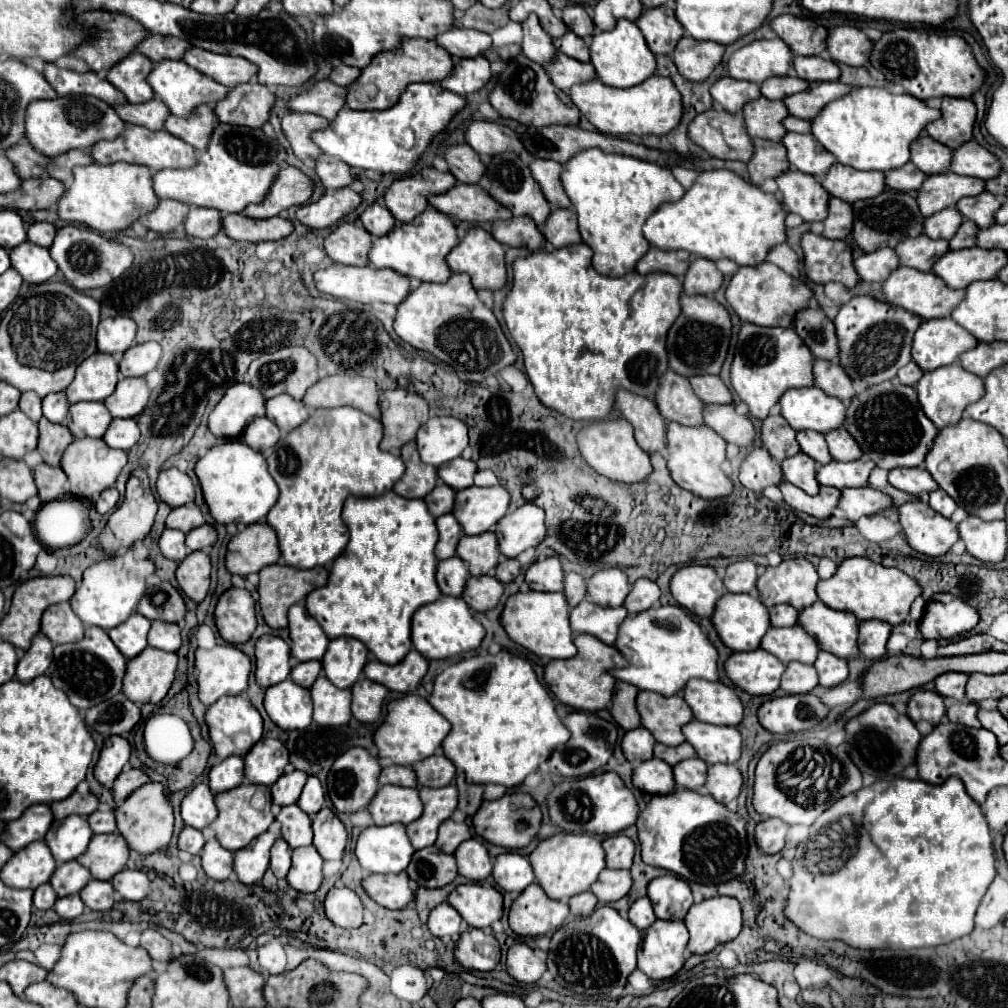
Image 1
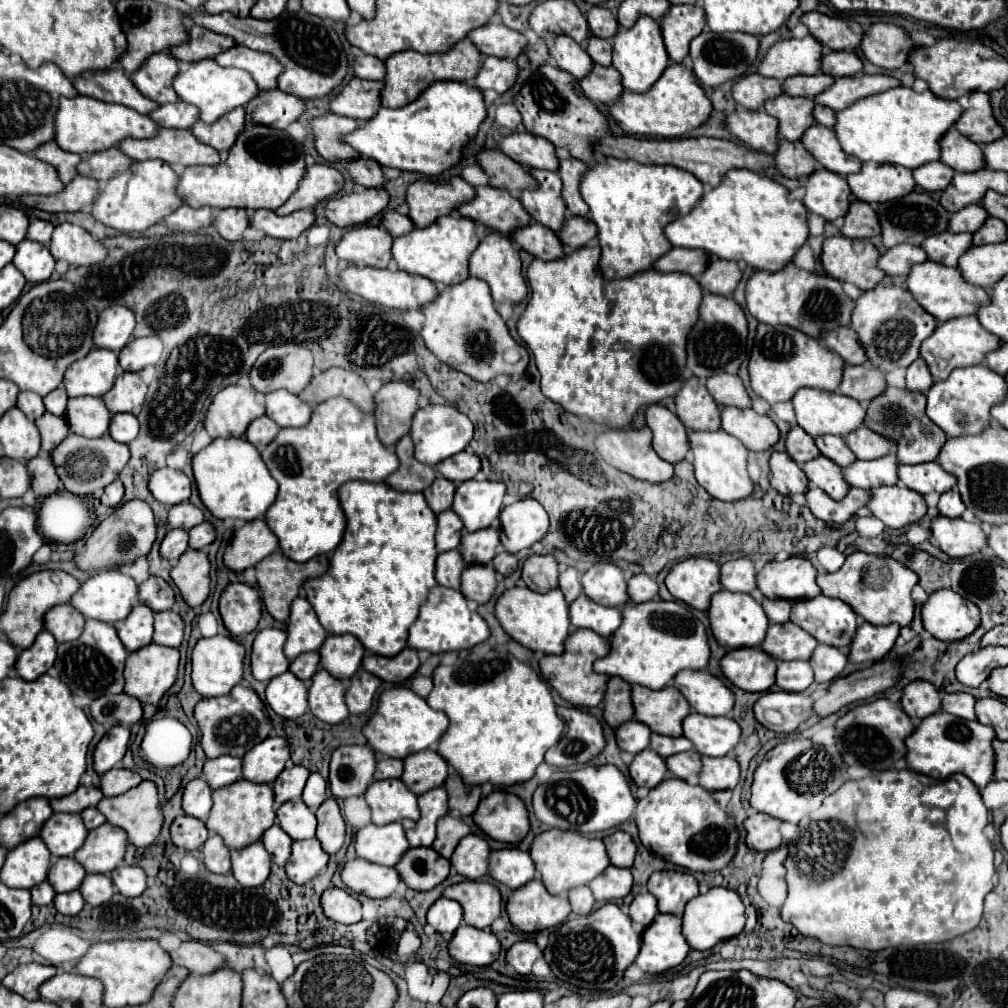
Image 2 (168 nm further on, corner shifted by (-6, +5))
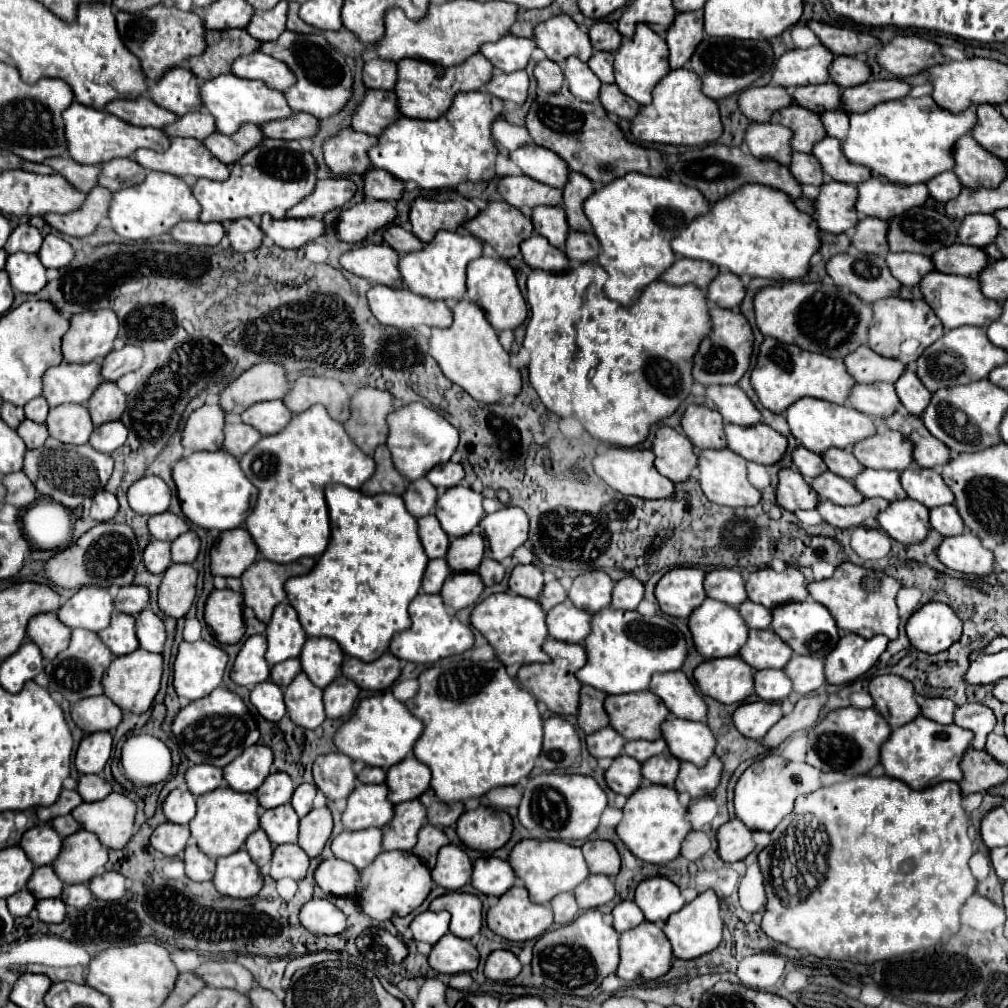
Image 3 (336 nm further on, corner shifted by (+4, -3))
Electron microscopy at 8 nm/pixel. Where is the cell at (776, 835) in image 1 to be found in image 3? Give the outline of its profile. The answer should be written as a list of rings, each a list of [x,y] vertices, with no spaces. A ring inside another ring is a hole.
[[[729,820],[717,830],[717,854],[723,862],[739,862],[755,848],[751,830],[741,820]]]

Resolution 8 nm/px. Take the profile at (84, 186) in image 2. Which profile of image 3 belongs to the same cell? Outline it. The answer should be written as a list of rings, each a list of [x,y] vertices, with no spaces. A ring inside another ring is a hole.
[[[95,186],[93,192],[87,194],[87,200],[83,202],[83,210],[69,212],[63,216],[51,214],[51,216],[43,216],[43,218],[59,232],[83,238],[83,236],[93,234],[99,228],[99,224],[107,218],[111,196],[113,196],[111,190],[107,190],[103,186]]]

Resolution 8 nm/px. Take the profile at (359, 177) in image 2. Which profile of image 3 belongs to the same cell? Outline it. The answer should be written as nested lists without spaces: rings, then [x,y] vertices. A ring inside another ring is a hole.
[[[373,168],[365,176],[365,196],[375,200],[397,202],[403,196],[403,182],[395,180],[387,170]]]

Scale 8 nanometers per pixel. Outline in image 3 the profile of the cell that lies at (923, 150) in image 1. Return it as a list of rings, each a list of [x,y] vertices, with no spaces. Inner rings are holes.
[[[963,136],[955,144],[955,168],[959,182],[965,188],[995,188],[1007,178],[1005,160],[993,156],[979,146],[973,136]]]

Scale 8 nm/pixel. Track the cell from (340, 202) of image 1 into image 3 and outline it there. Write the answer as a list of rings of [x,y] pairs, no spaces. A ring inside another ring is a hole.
[[[365,200],[341,212],[339,224],[337,224],[337,236],[339,240],[351,242],[351,244],[363,242],[369,236],[369,232],[383,228],[395,218],[397,218],[397,210],[391,202]]]

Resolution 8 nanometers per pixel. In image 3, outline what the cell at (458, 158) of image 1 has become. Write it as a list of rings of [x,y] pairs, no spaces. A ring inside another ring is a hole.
[[[505,176],[499,180],[499,194],[515,208],[563,206],[563,192],[529,176]]]

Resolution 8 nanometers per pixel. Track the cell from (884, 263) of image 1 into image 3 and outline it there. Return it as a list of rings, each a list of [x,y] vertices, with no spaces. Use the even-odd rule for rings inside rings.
[[[889,252],[887,254],[887,264],[891,268],[891,274],[903,284],[903,286],[919,286],[923,276],[935,270],[935,264],[931,258],[923,256],[923,254],[895,254]]]

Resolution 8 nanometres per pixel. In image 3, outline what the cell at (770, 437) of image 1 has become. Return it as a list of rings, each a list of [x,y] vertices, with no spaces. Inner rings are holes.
[[[799,446],[795,452],[793,452],[793,466],[811,482],[813,478],[821,476],[823,472],[827,472],[827,466],[823,462],[823,458],[803,446]]]

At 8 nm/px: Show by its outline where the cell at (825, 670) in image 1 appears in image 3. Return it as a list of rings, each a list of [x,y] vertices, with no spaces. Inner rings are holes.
[[[797,656],[787,662],[787,668],[783,672],[791,678],[793,682],[793,692],[807,696],[819,686],[825,684],[825,674],[823,674],[823,660],[811,660],[811,656]]]

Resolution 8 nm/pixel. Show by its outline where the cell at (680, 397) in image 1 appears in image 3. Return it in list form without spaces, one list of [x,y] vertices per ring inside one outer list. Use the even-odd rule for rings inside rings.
[[[691,404],[683,414],[681,426],[685,436],[701,450],[705,448],[721,450],[727,446],[723,432],[723,418],[719,416],[719,412],[711,408]]]

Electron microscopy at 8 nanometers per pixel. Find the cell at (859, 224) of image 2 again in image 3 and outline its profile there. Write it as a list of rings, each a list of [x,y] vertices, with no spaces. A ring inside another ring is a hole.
[[[861,218],[855,226],[855,234],[851,238],[853,246],[865,254],[885,256],[889,252],[887,246],[887,222],[879,218]]]

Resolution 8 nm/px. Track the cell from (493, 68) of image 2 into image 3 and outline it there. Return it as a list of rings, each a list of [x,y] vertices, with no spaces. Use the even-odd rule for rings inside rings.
[[[525,70],[511,72],[511,74],[495,74],[485,90],[501,100],[511,100],[515,104],[523,104],[527,100],[529,90],[529,76]]]

